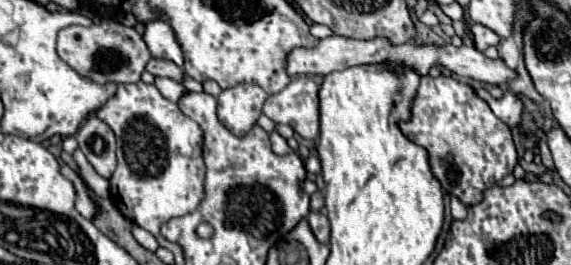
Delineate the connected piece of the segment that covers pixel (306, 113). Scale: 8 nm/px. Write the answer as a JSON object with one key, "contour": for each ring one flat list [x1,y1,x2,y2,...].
{"contour":[[295,77,277,95,269,95,263,113,275,123,285,123,303,139,319,137,319,85,309,77]]}

